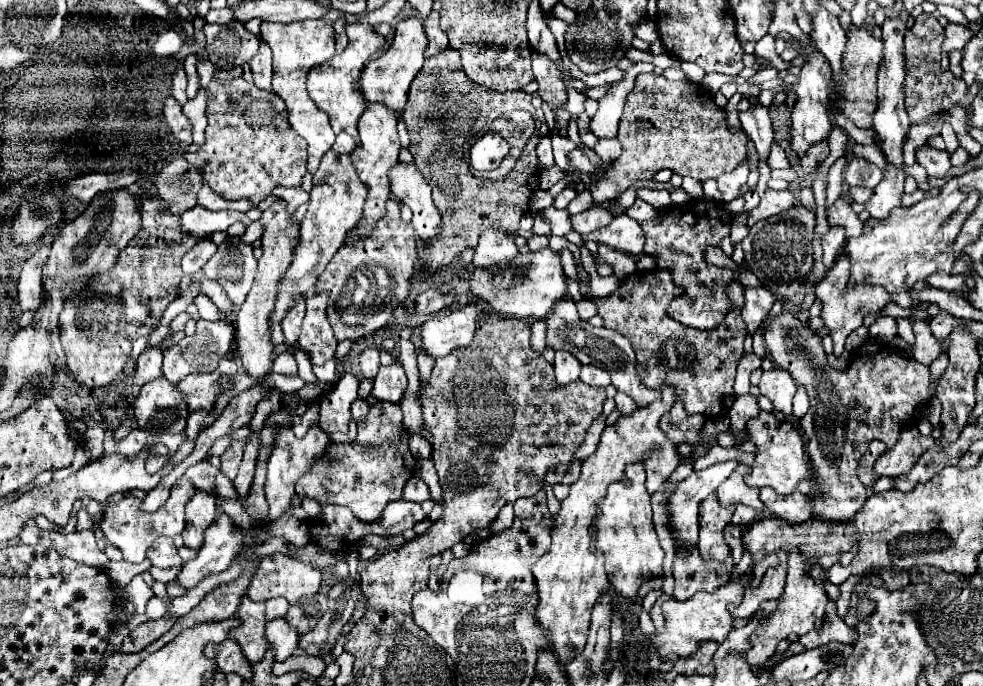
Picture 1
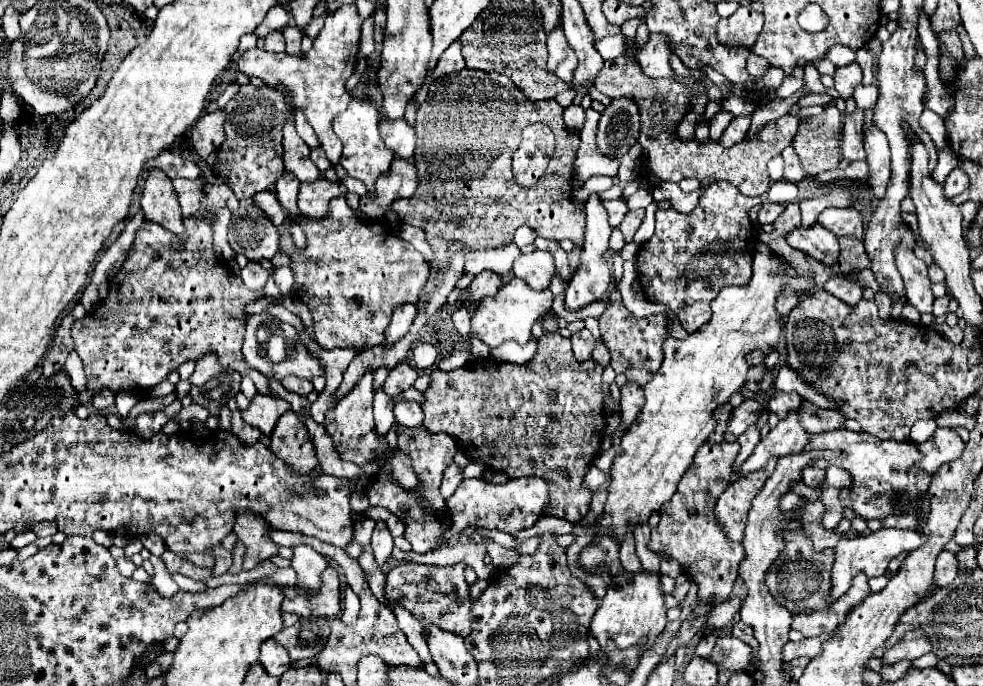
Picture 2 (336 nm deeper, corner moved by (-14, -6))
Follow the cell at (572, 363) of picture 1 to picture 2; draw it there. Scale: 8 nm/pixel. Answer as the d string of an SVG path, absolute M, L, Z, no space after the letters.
M587 328L575 332L575 334L571 336L571 344L573 344L575 358L577 358L579 362L587 360L587 358L591 356L593 348L595 348L595 340L593 340L593 336L591 336L591 332L589 332Z

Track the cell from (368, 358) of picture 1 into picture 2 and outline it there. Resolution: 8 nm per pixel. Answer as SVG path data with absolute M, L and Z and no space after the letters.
M399 362L399 366L395 366L389 376L387 376L387 382L385 382L385 392L389 396L399 396L403 394L407 388L413 386L413 382L417 380L417 370L407 364L407 362Z

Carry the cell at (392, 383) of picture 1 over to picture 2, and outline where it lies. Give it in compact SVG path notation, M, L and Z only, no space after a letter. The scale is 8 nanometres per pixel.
M399 400L395 404L395 420L399 426L407 426L407 428L421 426L423 424L423 410L417 402Z

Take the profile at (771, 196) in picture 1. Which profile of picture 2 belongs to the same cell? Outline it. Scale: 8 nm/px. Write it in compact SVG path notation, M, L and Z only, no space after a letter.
M827 208L819 214L819 224L839 236L853 236L863 240L863 216L855 208Z

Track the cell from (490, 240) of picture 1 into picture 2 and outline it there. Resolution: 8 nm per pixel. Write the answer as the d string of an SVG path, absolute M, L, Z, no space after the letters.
M535 250L531 254L521 254L515 260L513 272L517 278L523 278L533 290L545 290L557 274L557 268L549 252Z

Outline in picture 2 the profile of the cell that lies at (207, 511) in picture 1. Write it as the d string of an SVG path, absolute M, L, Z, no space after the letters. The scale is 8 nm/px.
M239 512L233 532L247 546L247 554L245 554L245 562L243 562L245 570L253 570L259 562L275 556L279 550L279 546L269 538L267 520L259 514Z

